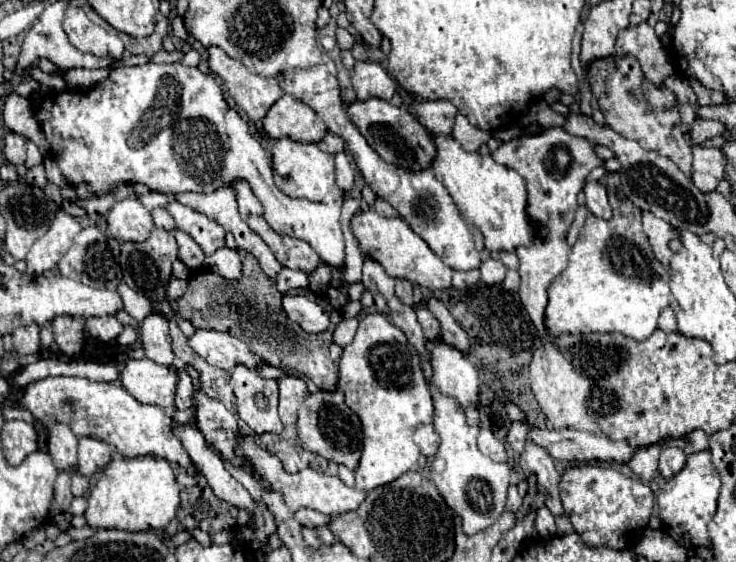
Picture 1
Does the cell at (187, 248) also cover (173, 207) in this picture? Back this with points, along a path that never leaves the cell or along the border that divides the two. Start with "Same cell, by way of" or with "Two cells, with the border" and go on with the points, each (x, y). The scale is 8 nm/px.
Two cells, with the border (176, 227), (190, 234), (198, 243), (198, 246), (202, 248), (202, 252), (205, 255)

